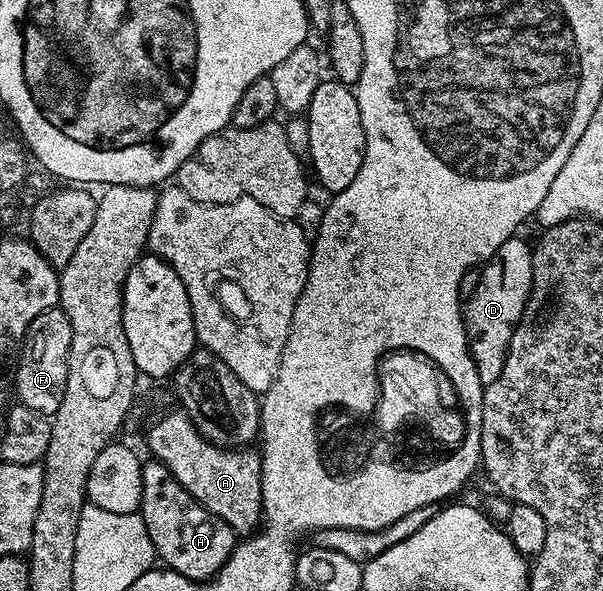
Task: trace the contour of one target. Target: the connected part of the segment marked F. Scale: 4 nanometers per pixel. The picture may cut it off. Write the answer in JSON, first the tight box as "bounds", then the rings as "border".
{"bounds":[16,309,72,415],"border":[[[48,309],[34,323],[30,323],[28,334],[18,350],[20,366],[16,369],[16,393],[19,404],[30,407],[36,413],[51,415],[62,407],[62,395],[66,395],[66,375],[70,359],[72,328],[64,310]]]}

